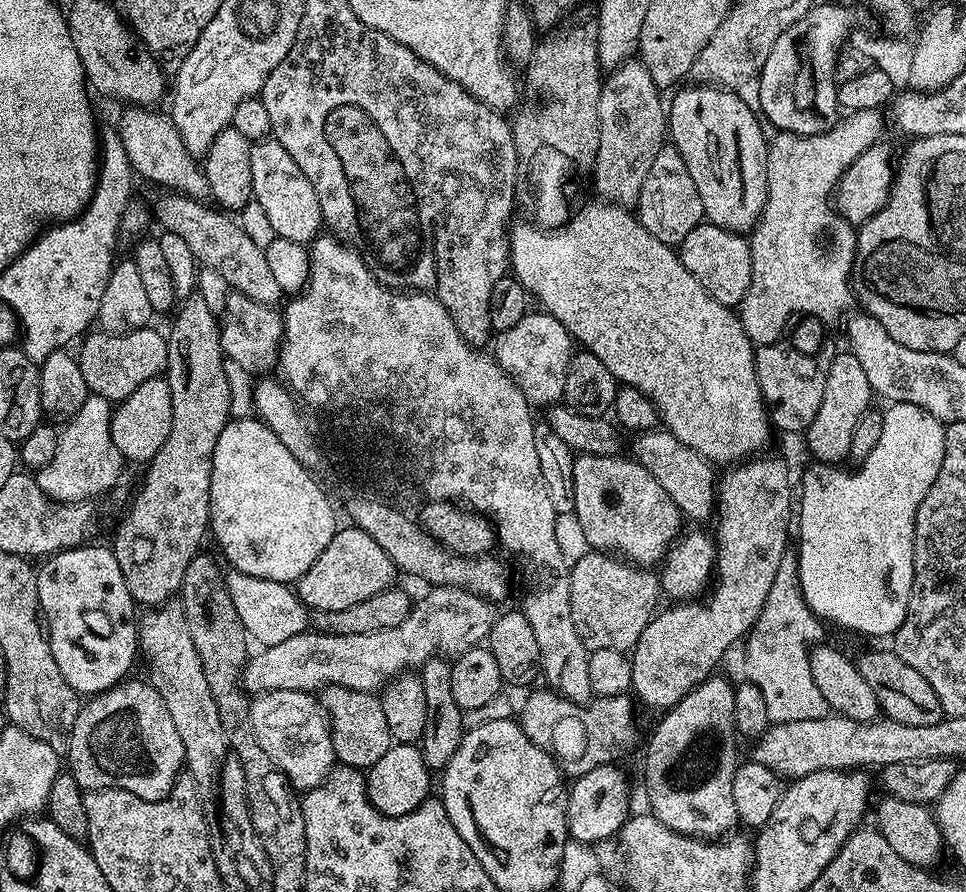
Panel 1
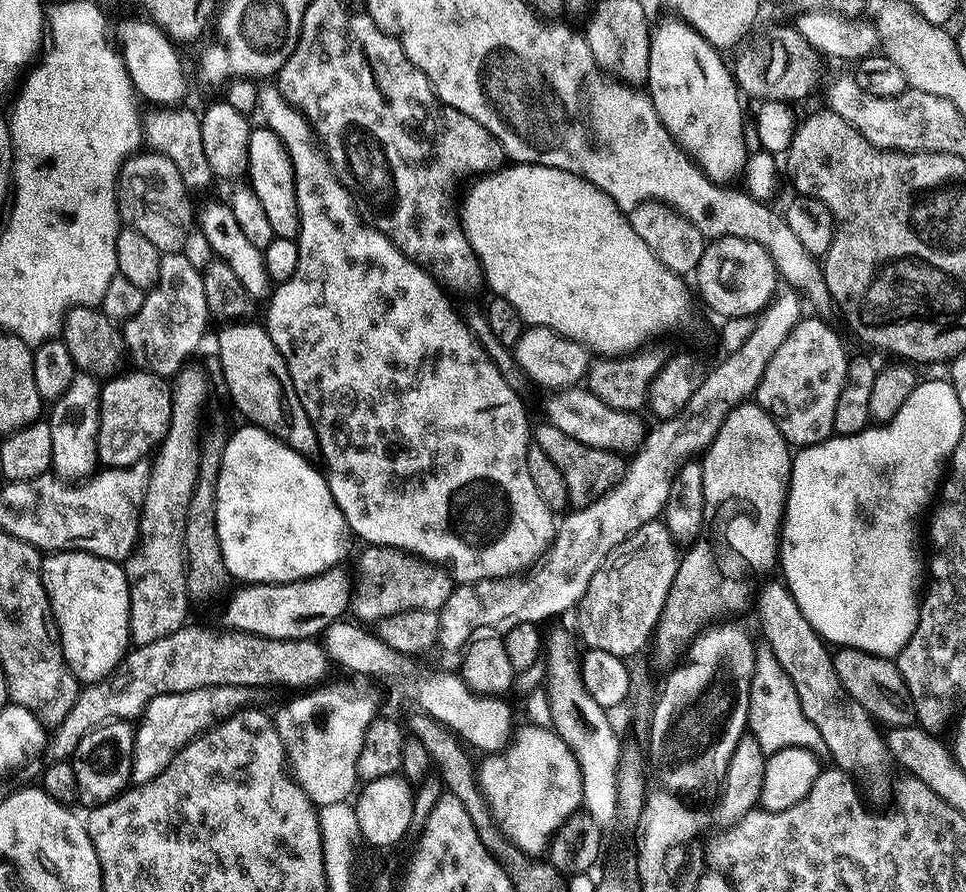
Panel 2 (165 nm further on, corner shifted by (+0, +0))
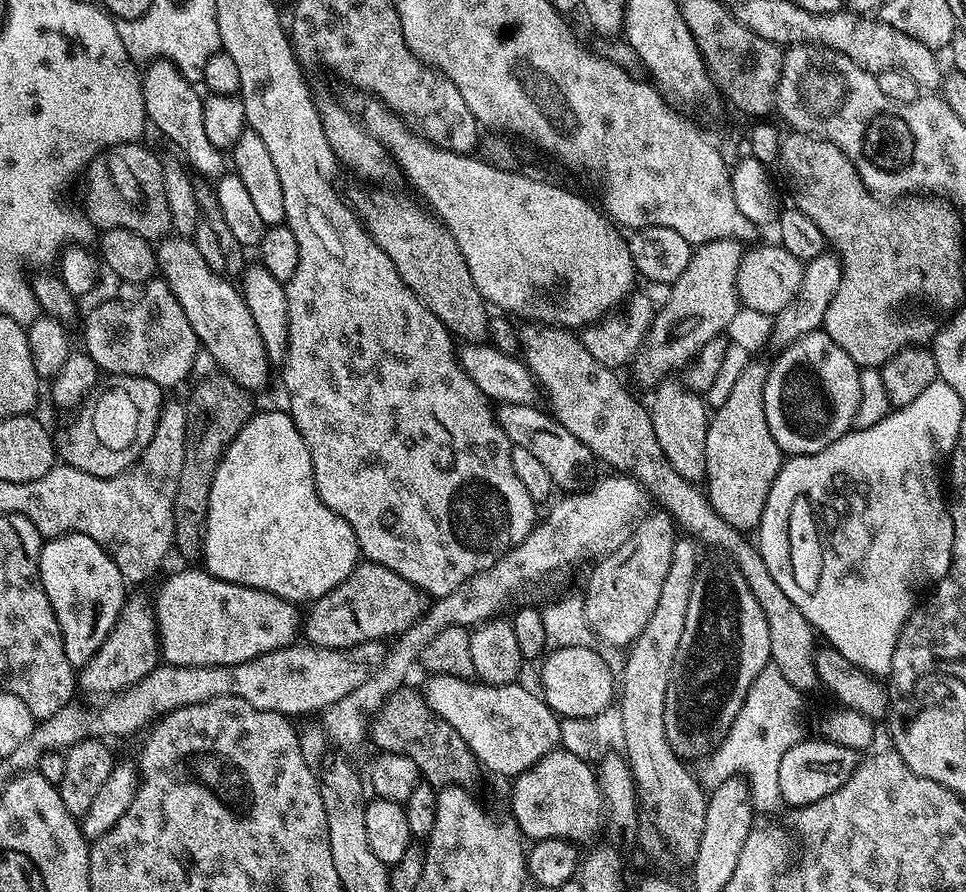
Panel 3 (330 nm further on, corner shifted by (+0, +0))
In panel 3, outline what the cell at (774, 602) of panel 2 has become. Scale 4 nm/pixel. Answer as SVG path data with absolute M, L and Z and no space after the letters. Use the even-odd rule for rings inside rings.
M524 326L519 329L518 337L522 349L522 359L528 365L529 371L532 372L532 378L536 382L537 389L542 393L543 399L544 396L548 399L546 408L552 419L557 420L564 431L568 432L577 442L585 444L595 459L597 456L602 463L612 467L609 469L625 476L632 476L640 484L643 484L654 497L655 503L667 512L687 535L695 538L701 545L717 544L720 547L717 549L726 550L727 555L738 566L742 578L746 578L746 586L750 586L750 594L754 594L754 598L758 598L758 606L762 606L762 614L766 614L766 626L770 626L771 663L776 664L778 670L782 670L786 682L790 682L800 689L801 693L808 694L812 687L817 687L818 681L812 661L814 655L812 625L804 617L802 610L798 610L798 606L794 606L794 602L790 602L790 598L786 598L786 594L782 594L782 588L778 586L778 582L774 582L774 578L770 578L770 570L766 570L766 562L762 558L759 547L753 541L751 544L745 533L737 532L735 528L730 527L712 509L712 503L708 501L707 495L701 489L699 492L696 489L699 487L693 481L682 478L676 473L674 466L670 466L666 454L662 454L662 446L658 444L658 439L654 436L649 409L645 405L640 405L624 389L623 382L616 377L619 375L613 369L602 366L602 362L598 362L598 358L591 357L586 346L582 346L580 337L575 331L555 326Z

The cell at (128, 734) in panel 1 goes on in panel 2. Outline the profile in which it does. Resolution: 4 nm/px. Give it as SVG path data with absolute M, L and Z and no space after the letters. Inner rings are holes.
M127 719L114 720L90 730L90 734L78 742L76 752L70 758L80 796L92 800L91 802L103 802L112 800L125 791L132 778L135 751L136 733Z

